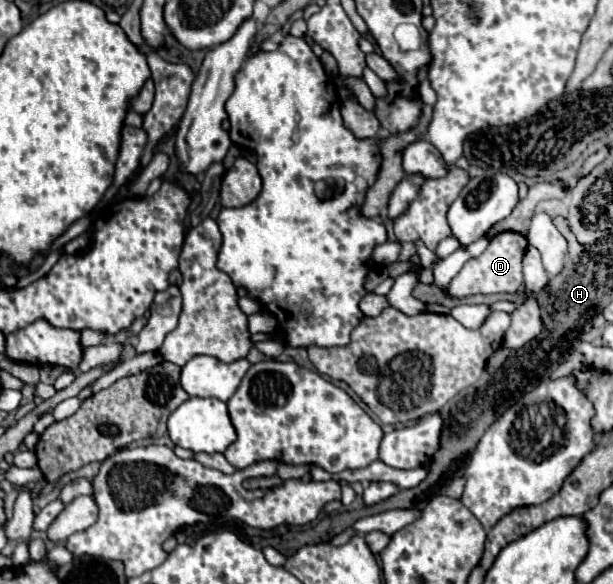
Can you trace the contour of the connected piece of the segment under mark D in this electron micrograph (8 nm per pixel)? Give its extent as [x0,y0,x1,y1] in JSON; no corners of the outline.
[448,231,528,297]

